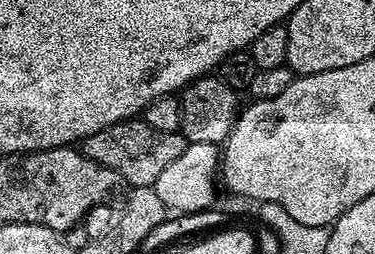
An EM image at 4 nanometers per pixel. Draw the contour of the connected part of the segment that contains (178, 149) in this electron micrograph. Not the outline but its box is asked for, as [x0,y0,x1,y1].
[82,117,188,188]

